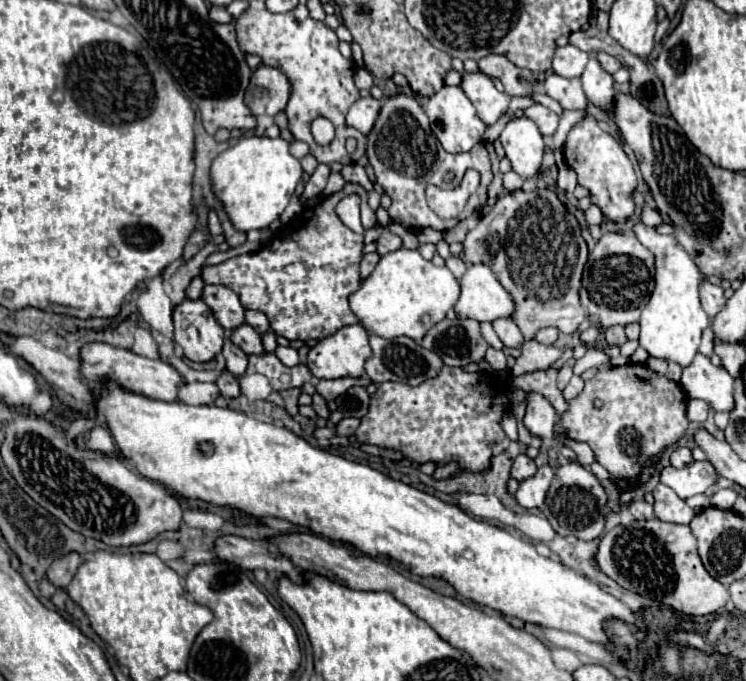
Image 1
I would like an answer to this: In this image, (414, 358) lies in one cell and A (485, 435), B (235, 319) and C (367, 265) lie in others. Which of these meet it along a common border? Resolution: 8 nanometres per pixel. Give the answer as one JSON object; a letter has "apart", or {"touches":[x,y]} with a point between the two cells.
{"A":{"touches":[409,384]},"B":"apart","C":"apart"}

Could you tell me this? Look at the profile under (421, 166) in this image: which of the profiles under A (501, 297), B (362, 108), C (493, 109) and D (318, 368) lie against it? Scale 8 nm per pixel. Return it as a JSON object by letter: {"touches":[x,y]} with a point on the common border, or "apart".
{"A":"apart","B":{"touches":[376,117]},"C":"apart","D":"apart"}

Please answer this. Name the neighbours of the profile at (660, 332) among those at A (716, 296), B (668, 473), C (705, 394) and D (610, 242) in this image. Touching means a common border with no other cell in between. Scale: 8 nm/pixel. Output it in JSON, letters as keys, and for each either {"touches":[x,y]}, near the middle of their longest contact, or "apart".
{"A":{"touches":[700,301]},"B":"apart","C":{"touches":[691,362]},"D":{"touches":[654,270]}}

